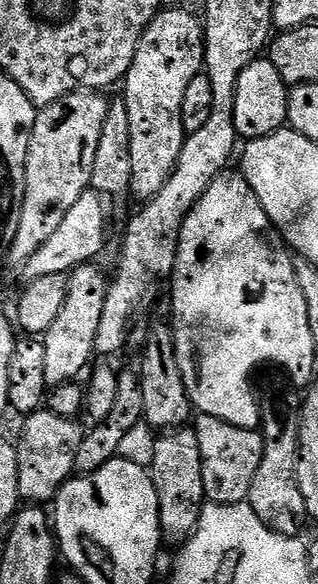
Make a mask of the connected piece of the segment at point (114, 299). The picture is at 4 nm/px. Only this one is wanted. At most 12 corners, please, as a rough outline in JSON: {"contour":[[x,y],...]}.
{"contour":[[180,155],[127,223],[96,352],[115,355],[139,306],[170,280],[185,217],[224,174]]}

